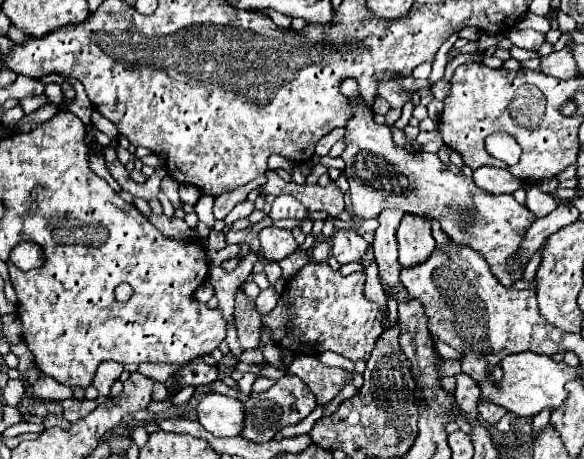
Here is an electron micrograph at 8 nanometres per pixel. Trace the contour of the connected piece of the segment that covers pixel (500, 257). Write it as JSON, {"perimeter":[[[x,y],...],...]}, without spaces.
{"perimeter":[[[347,77],[341,83],[341,93],[349,99],[353,115],[345,125],[345,151],[341,159],[345,161],[345,175],[349,179],[349,193],[353,203],[353,215],[359,219],[379,217],[383,209],[401,209],[405,213],[415,213],[423,217],[435,217],[441,229],[457,245],[469,245],[479,251],[493,275],[511,287],[513,281],[521,279],[521,271],[505,273],[507,257],[513,255],[521,244],[521,237],[529,225],[536,220],[525,205],[519,205],[513,195],[491,195],[475,187],[473,179],[443,171],[443,163],[437,153],[407,153],[391,141],[391,131],[387,125],[379,125],[373,119],[373,111],[367,103],[359,103],[359,85],[355,79]]]}

